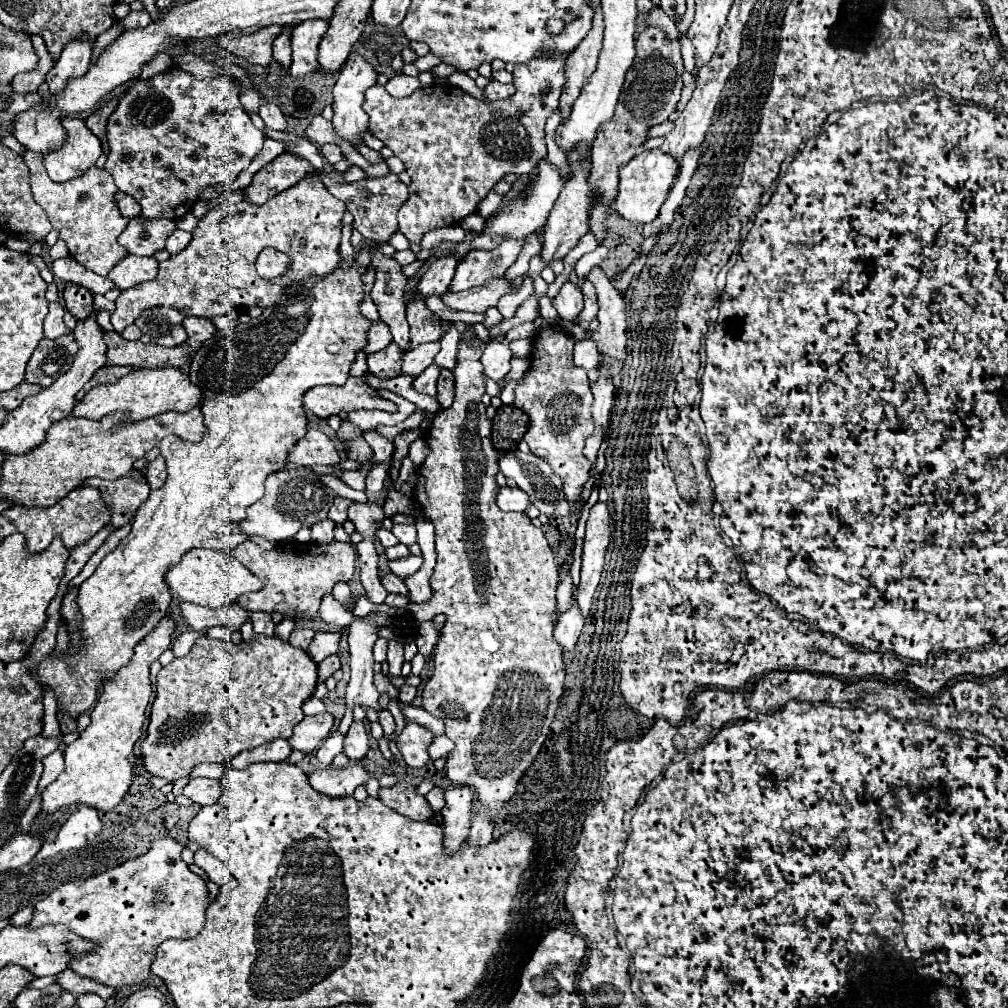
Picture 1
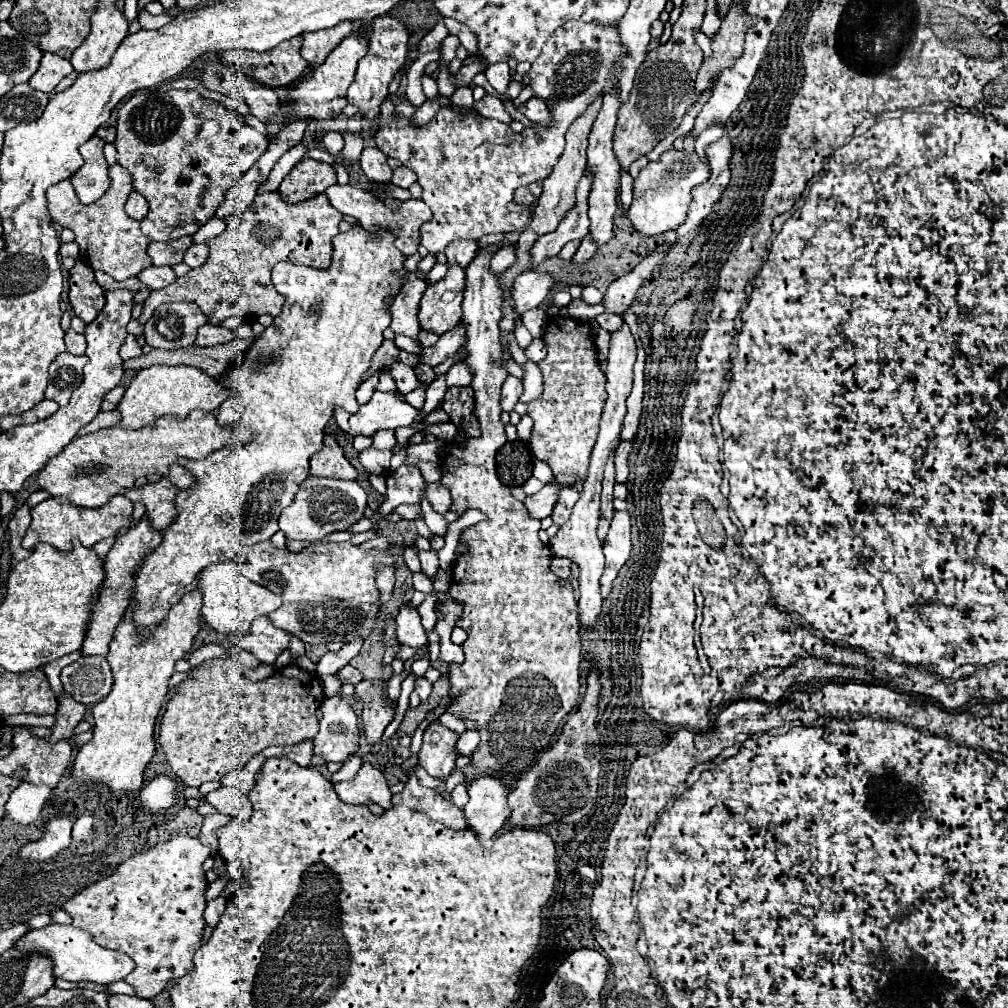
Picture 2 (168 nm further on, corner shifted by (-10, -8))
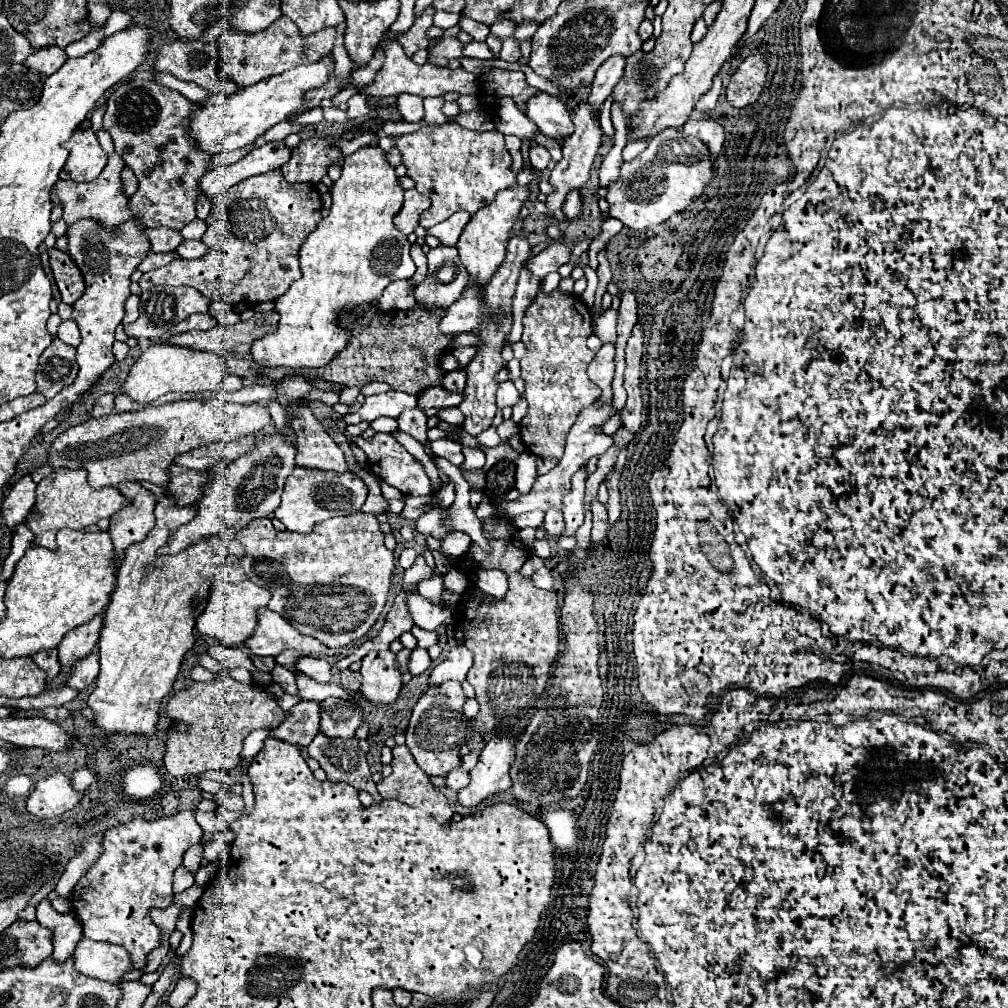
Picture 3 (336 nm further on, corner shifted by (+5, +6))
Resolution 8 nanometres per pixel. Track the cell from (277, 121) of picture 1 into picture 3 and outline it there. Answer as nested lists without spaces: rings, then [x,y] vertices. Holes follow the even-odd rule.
[[[220,18],[216,24],[210,26],[210,30],[206,30],[202,36],[200,42],[190,41],[175,41],[166,42],[156,54],[158,58],[154,58],[154,68],[158,72],[170,72],[174,74],[176,78],[180,80],[188,80],[188,82],[194,82],[198,84],[200,88],[216,94],[216,92],[222,92],[222,94],[232,94],[238,90],[238,86],[234,82],[228,82],[228,80],[222,80],[218,76],[218,52],[216,52],[216,38],[228,30],[228,22],[224,22],[224,18]]]

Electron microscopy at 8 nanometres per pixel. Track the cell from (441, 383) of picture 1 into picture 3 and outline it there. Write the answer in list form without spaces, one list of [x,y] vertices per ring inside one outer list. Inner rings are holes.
[[[464,370],[448,372],[448,374],[444,374],[444,378],[442,378],[442,388],[450,390],[450,392],[464,392],[464,382],[466,382]]]

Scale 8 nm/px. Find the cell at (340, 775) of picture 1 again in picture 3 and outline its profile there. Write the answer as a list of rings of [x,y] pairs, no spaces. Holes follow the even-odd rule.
[[[318,736],[308,746],[310,758],[314,758],[332,782],[346,782],[356,790],[364,790],[380,802],[380,794],[372,780],[366,754],[358,748],[358,740],[334,740]]]

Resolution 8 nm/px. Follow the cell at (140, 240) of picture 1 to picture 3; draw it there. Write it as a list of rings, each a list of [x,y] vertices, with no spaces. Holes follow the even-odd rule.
[[[148,228],[146,236],[150,238],[152,252],[174,252],[184,240],[180,232],[172,228]]]

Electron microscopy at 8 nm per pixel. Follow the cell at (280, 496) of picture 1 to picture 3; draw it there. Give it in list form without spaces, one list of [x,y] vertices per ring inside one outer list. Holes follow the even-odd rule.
[[[296,466],[292,476],[288,478],[282,494],[282,504],[276,508],[274,516],[294,532],[312,532],[316,524],[334,516],[348,516],[360,512],[364,500],[368,496],[366,484],[352,472],[322,472]]]

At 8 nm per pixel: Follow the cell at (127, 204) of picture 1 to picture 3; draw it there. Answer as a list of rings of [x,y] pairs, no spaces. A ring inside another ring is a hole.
[[[130,168],[122,170],[122,184],[124,184],[124,194],[126,196],[132,196],[134,190],[138,190],[138,180],[136,180],[136,176]]]

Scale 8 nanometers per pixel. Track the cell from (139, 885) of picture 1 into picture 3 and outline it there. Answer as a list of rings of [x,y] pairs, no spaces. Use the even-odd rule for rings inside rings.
[[[192,810],[156,820],[132,818],[112,826],[104,838],[104,854],[70,894],[70,904],[84,926],[84,936],[96,942],[124,946],[132,956],[134,968],[142,970],[146,956],[152,948],[160,946],[160,928],[154,926],[150,910],[172,904],[174,870],[182,866],[186,850],[200,842],[202,834]]]

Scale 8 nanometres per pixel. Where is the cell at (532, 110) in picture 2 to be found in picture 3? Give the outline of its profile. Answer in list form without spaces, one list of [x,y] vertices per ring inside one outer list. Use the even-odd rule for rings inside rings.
[[[546,92],[534,96],[526,104],[526,114],[540,128],[542,134],[560,140],[572,134],[572,112],[566,104]]]

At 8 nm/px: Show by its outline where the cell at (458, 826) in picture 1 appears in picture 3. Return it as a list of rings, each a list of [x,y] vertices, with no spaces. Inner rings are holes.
[[[494,736],[482,750],[480,762],[470,770],[470,784],[458,792],[458,802],[462,806],[476,806],[484,798],[508,790],[512,786],[510,766],[516,758],[516,736]]]

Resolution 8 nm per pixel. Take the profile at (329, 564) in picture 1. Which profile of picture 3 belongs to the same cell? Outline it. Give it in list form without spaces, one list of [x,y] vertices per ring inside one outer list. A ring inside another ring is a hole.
[[[358,512],[342,518],[330,518],[318,524],[312,534],[290,530],[280,532],[268,518],[256,518],[238,534],[236,540],[246,550],[240,566],[252,582],[272,594],[268,608],[286,618],[302,634],[320,638],[328,648],[344,648],[362,638],[386,606],[390,578],[394,574],[394,554],[384,546],[384,532],[380,530],[380,522],[374,514]]]

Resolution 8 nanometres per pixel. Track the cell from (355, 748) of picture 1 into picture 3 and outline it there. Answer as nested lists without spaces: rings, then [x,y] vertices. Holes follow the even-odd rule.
[[[368,652],[362,658],[360,674],[364,678],[360,692],[372,704],[390,704],[398,698],[402,688],[402,672],[396,666],[394,652]]]

